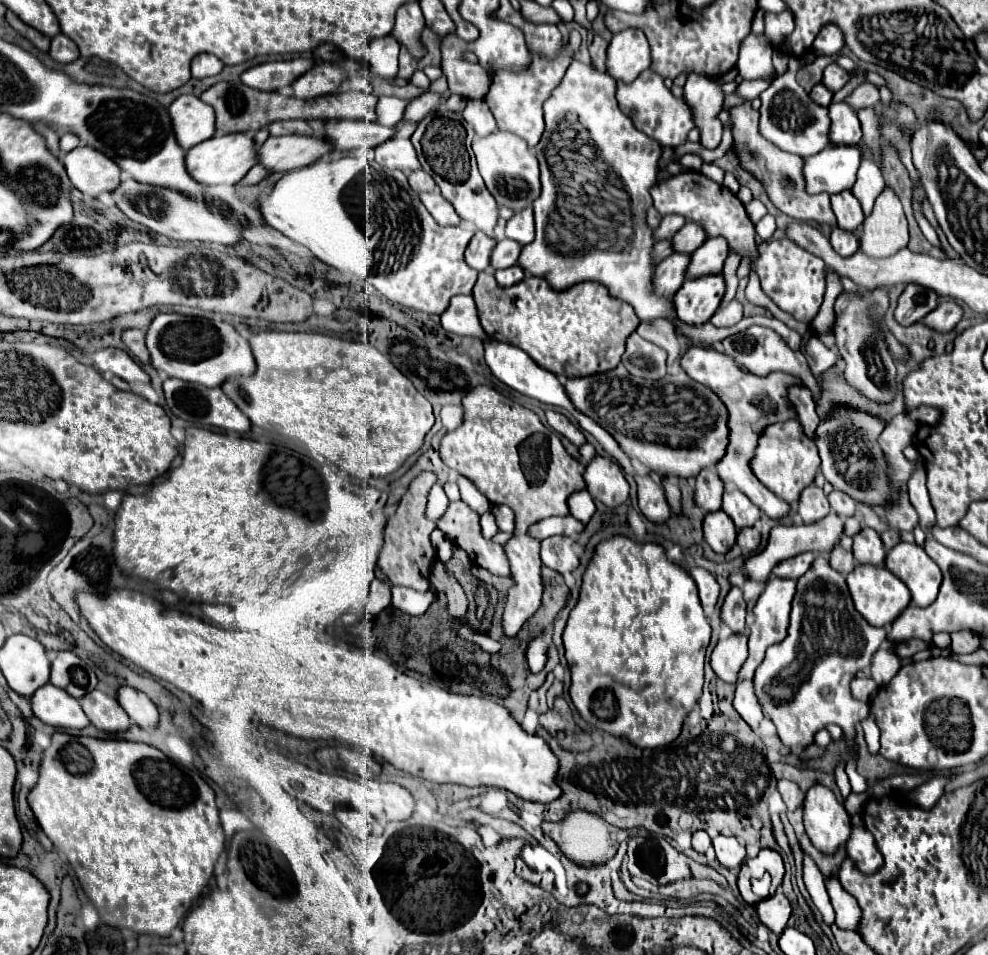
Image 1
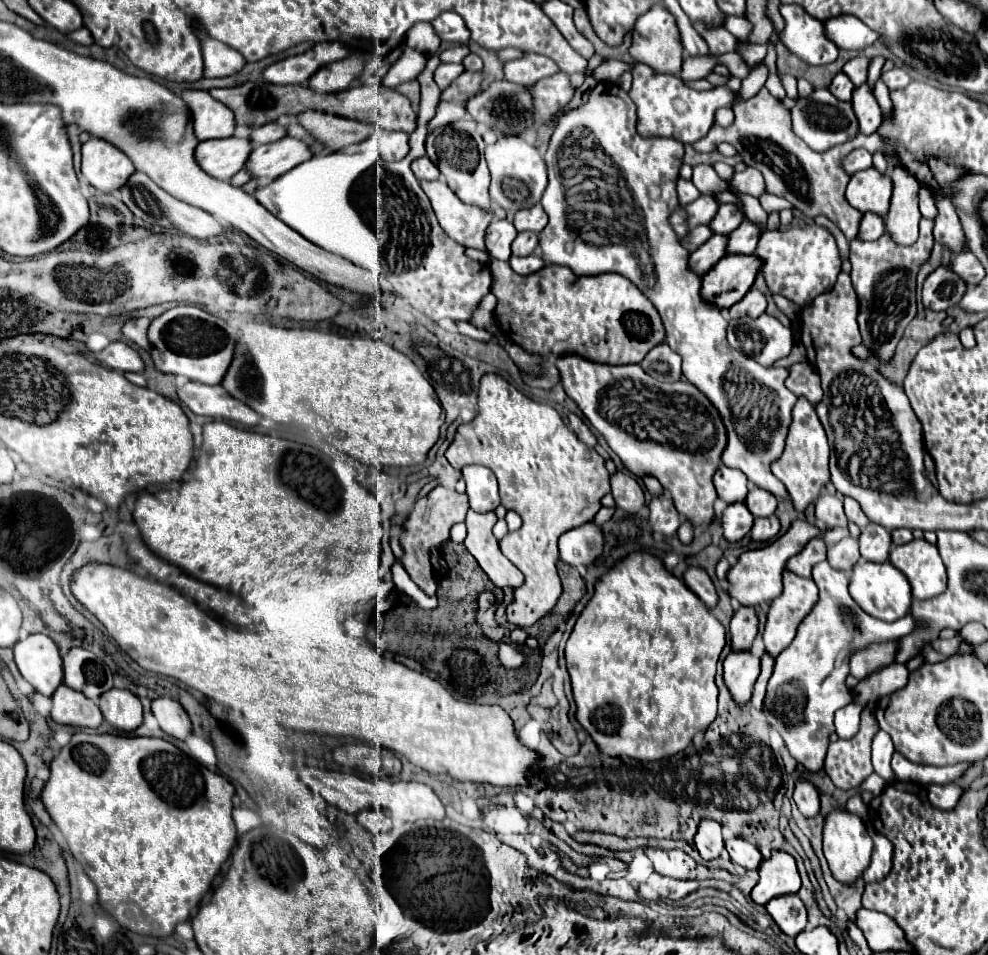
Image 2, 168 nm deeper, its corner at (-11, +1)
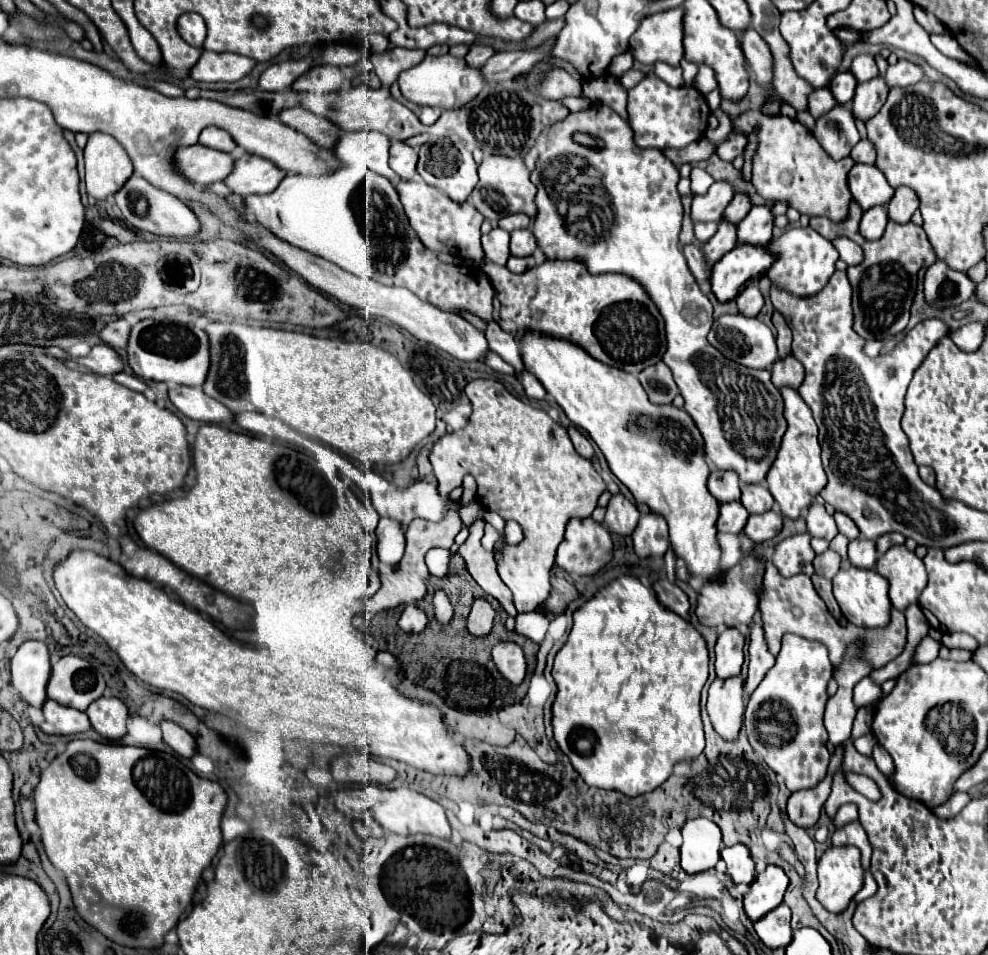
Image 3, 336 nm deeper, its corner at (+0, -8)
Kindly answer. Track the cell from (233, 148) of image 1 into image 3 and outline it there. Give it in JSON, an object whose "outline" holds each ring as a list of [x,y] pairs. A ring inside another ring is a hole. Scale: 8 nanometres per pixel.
{"outline":[[[194,144],[176,152],[176,166],[178,172],[190,182],[210,186],[212,182],[224,180],[232,172],[234,156],[228,152]]]}

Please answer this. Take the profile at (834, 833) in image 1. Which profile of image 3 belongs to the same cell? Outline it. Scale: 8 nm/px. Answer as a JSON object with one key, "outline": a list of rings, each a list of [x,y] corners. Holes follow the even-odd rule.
{"outline":[[[830,846],[818,860],[820,888],[816,898],[828,912],[842,912],[862,888],[862,876],[860,850],[856,846]]]}

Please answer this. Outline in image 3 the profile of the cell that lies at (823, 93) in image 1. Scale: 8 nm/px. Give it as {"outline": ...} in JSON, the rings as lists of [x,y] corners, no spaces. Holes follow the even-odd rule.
{"outline":[[[842,72],[842,74],[836,74],[828,86],[836,98],[838,104],[846,104],[852,100],[852,94],[854,94],[854,88],[856,88],[856,80],[852,78],[852,74],[848,72]]]}

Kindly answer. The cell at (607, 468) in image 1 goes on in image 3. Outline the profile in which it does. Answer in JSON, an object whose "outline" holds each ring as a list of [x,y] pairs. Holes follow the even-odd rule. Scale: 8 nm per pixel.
{"outline":[[[614,494],[606,506],[606,524],[610,528],[610,532],[616,534],[632,534],[632,530],[636,528],[640,518],[640,512],[636,508],[634,502],[630,502],[628,498],[624,498],[622,494]]]}

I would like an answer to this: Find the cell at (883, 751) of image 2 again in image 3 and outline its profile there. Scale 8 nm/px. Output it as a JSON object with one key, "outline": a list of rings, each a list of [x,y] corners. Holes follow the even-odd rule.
{"outline":[[[864,734],[864,736],[860,736],[858,740],[854,740],[854,746],[856,746],[856,750],[858,750],[860,754],[868,756],[868,758],[872,756],[874,744],[876,744],[876,738],[874,738],[872,734]]]}

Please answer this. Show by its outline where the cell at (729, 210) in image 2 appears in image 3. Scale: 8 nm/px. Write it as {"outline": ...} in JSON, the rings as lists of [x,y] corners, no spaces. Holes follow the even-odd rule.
{"outline":[[[736,194],[736,198],[732,198],[732,202],[726,206],[726,210],[722,214],[722,220],[730,222],[730,224],[736,224],[748,214],[750,208],[752,208],[750,198],[744,196],[744,194]]]}

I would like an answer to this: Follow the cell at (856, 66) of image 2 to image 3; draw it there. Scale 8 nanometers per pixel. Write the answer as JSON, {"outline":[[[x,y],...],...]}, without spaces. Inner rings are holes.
{"outline":[[[860,54],[860,56],[856,56],[848,72],[856,78],[856,82],[858,82],[858,84],[860,84],[860,82],[868,82],[868,80],[876,78],[878,70],[876,70],[874,56],[870,56],[870,54]]]}

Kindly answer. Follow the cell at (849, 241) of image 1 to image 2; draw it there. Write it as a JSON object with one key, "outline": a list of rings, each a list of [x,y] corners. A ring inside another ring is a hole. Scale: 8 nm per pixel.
{"outline":[[[865,213],[859,229],[859,239],[875,241],[885,233],[885,219],[877,213]]]}

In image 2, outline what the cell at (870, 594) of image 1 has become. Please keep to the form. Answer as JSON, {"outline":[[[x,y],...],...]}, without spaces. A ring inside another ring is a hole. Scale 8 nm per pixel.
{"outline":[[[859,561],[851,573],[849,593],[865,613],[869,613],[875,619],[887,621],[887,623],[905,617],[909,613],[911,601],[913,601],[911,585],[907,581],[907,577],[903,577],[903,573],[899,573],[899,569],[895,569],[891,563]]]}

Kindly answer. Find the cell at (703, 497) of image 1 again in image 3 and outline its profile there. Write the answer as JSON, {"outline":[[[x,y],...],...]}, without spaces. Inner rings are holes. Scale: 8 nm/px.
{"outline":[[[712,470],[710,478],[708,478],[708,492],[720,504],[736,502],[736,500],[740,500],[740,480],[730,470],[726,470],[726,472]]]}

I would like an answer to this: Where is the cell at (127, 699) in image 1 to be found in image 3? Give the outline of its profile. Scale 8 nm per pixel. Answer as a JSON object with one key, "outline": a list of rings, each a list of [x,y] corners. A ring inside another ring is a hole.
{"outline":[[[162,720],[160,722],[160,730],[162,730],[162,738],[164,742],[174,748],[180,756],[186,756],[190,758],[194,752],[196,752],[196,742],[194,738],[184,730],[180,728],[178,724],[170,722],[170,720]]]}

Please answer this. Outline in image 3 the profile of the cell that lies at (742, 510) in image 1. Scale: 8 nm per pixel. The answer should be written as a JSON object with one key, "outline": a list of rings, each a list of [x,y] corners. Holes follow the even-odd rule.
{"outline":[[[742,484],[740,502],[748,510],[748,514],[764,514],[772,508],[774,498],[768,492],[766,484]]]}

